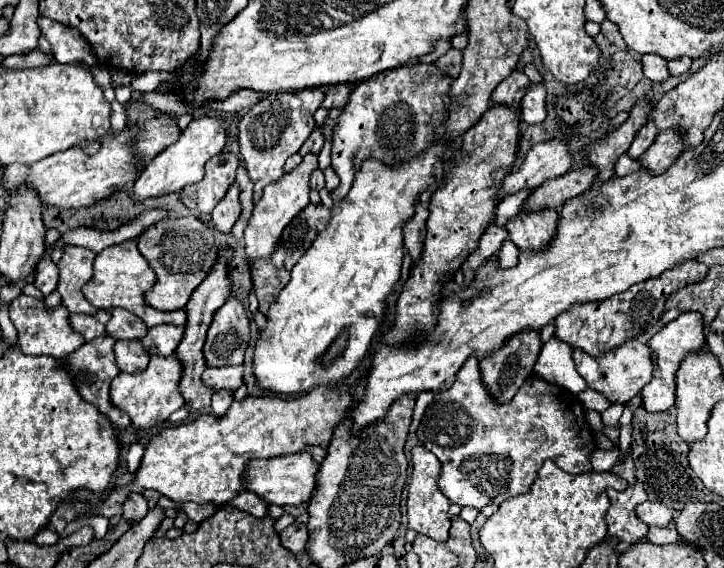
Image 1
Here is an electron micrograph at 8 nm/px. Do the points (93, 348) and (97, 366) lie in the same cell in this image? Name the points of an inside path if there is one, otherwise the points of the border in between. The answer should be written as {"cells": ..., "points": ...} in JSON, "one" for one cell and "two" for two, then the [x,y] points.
{"cells":"one","points":[[91,357]]}

